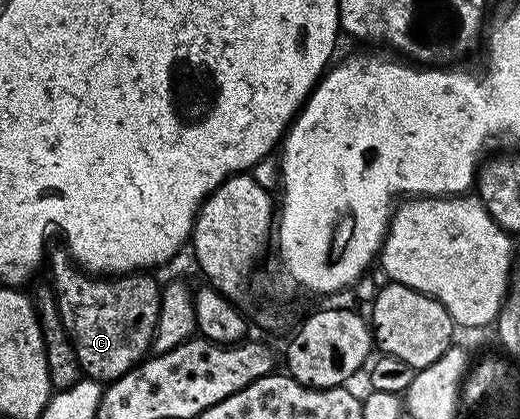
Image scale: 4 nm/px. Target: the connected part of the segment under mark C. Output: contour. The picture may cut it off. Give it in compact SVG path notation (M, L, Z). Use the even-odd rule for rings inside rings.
M66 255L51 259L50 273L58 292L56 310L74 345L81 372L89 380L109 383L141 365L154 344L162 306L163 286L150 277L154 275L139 271L99 279L83 271Z

